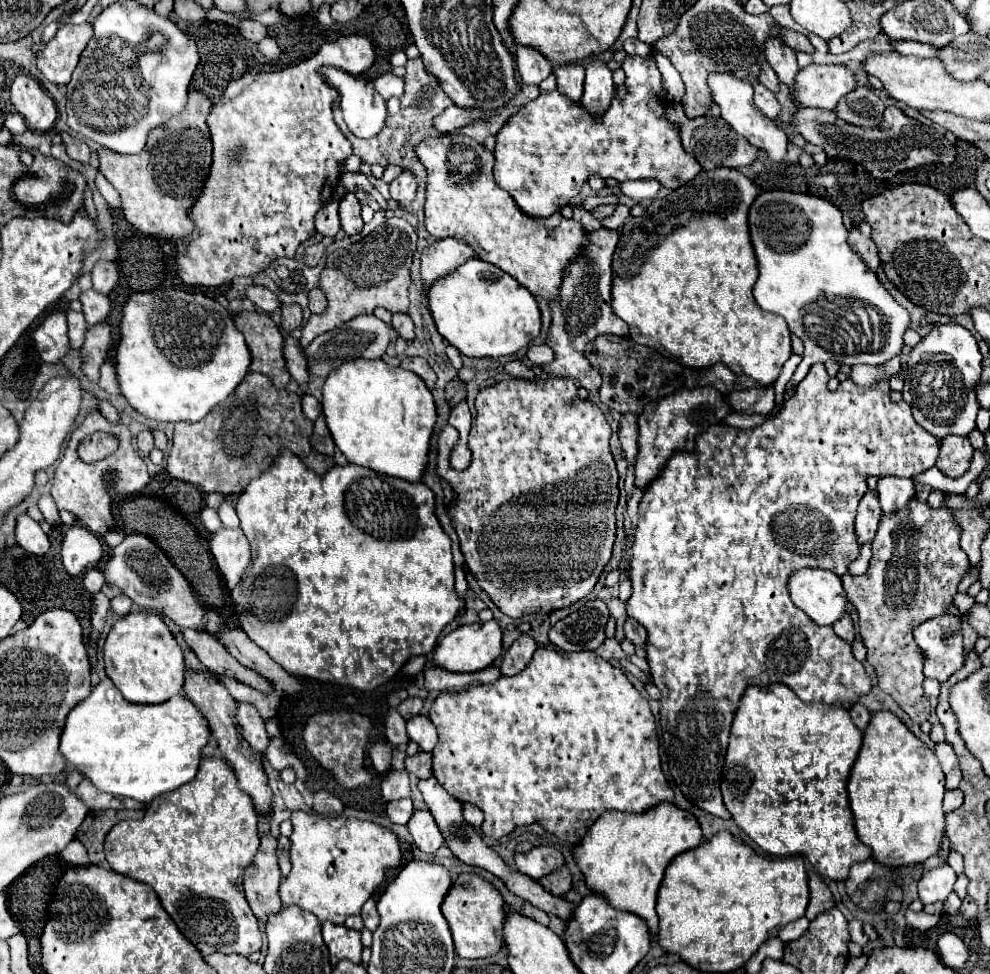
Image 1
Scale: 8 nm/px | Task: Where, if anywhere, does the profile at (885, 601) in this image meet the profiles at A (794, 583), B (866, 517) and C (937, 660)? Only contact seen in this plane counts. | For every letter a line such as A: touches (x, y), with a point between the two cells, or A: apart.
A: touches (844, 589)
B: touches (877, 528)
C: touches (918, 645)

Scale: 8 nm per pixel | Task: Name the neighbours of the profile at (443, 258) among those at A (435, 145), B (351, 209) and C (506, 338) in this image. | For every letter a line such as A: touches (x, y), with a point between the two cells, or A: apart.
A: touches (459, 240)
B: apart
C: touches (451, 270)

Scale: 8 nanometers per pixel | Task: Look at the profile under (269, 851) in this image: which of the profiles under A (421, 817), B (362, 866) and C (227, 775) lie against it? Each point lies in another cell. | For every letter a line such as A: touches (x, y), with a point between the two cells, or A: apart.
A: apart
B: touches (278, 892)
C: touches (242, 881)

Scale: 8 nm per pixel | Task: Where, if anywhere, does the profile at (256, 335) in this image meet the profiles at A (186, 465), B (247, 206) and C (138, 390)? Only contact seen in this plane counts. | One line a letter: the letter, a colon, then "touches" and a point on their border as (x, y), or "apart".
A: touches (268, 378)
B: apart
C: touches (244, 342)

